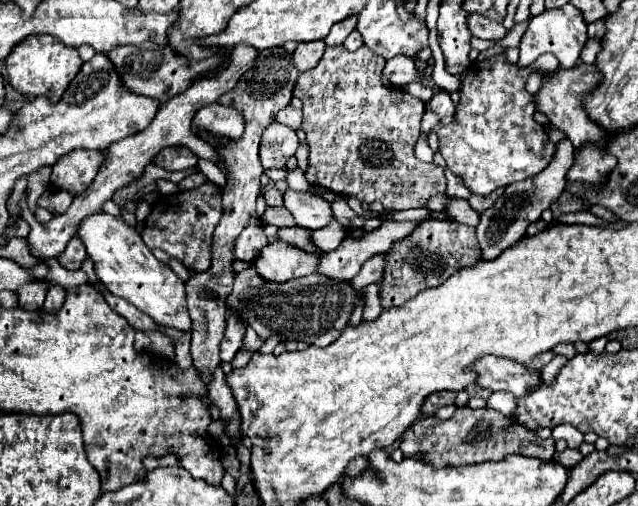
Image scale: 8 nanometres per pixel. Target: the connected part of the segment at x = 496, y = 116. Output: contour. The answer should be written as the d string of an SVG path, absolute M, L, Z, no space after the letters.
M545 53L541 55L531 67L519 69L517 65L509 63L505 55L495 55L487 57L481 61L475 61L467 67L467 73L461 75L461 89L459 89L459 105L455 109L455 115L451 123L443 125L437 135L439 135L439 153L447 161L447 167L453 175L457 175L465 187L471 189L475 195L489 195L497 187L507 187L515 181L523 181L527 177L535 177L541 173L547 163L551 163L555 155L555 145L549 141L545 127L535 123L533 113L533 95L525 91L527 77L533 73L533 69L543 69L543 71L553 71L559 67L559 61L555 55Z

